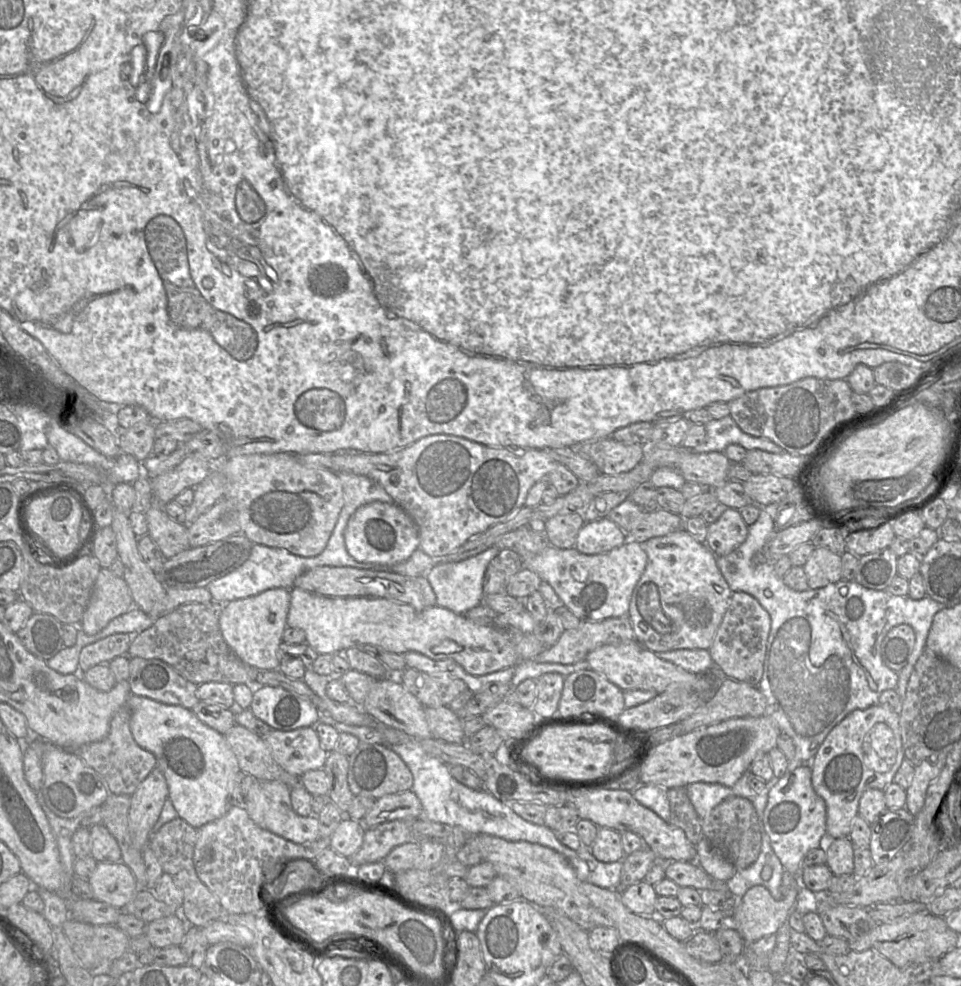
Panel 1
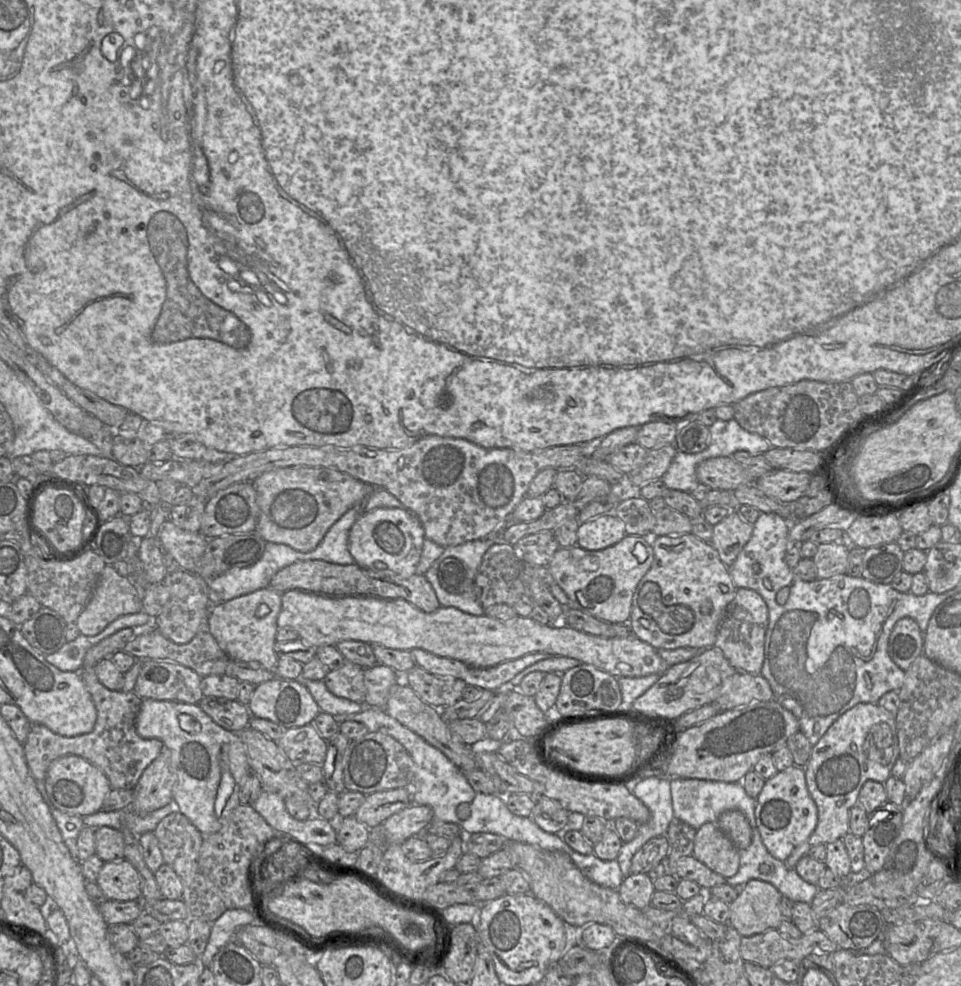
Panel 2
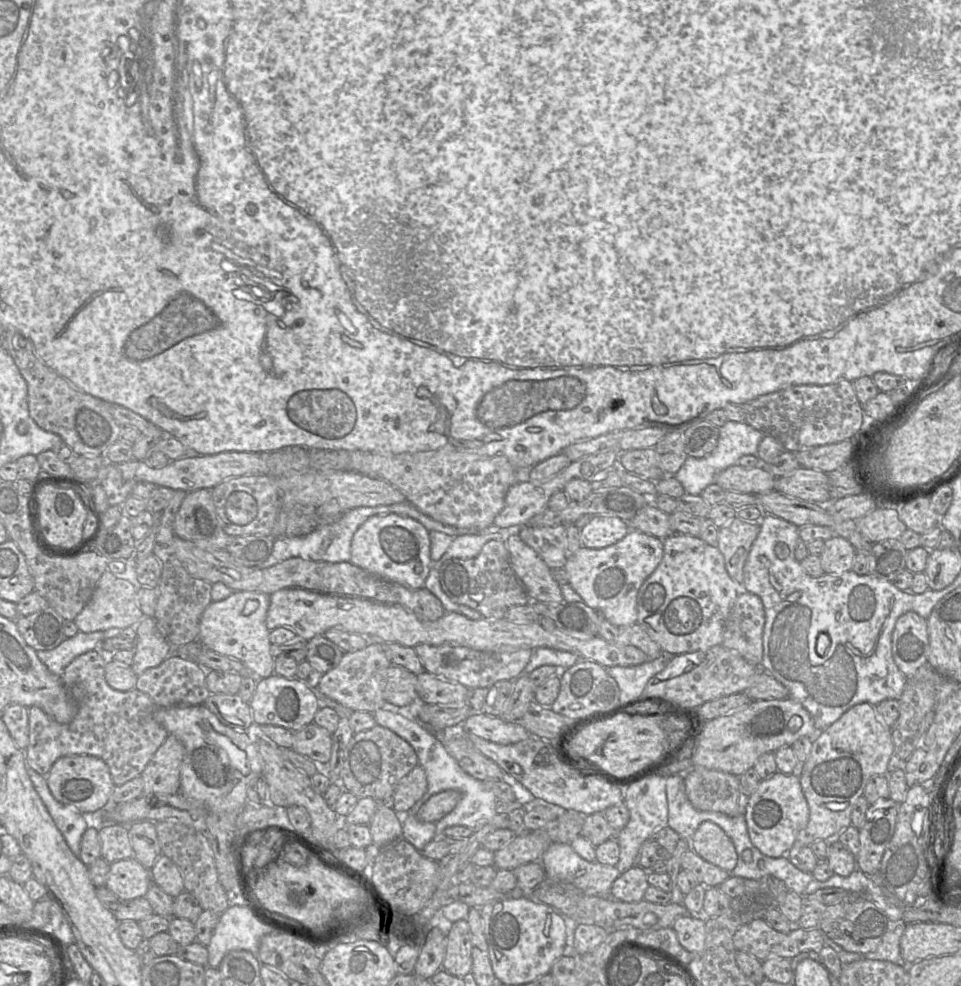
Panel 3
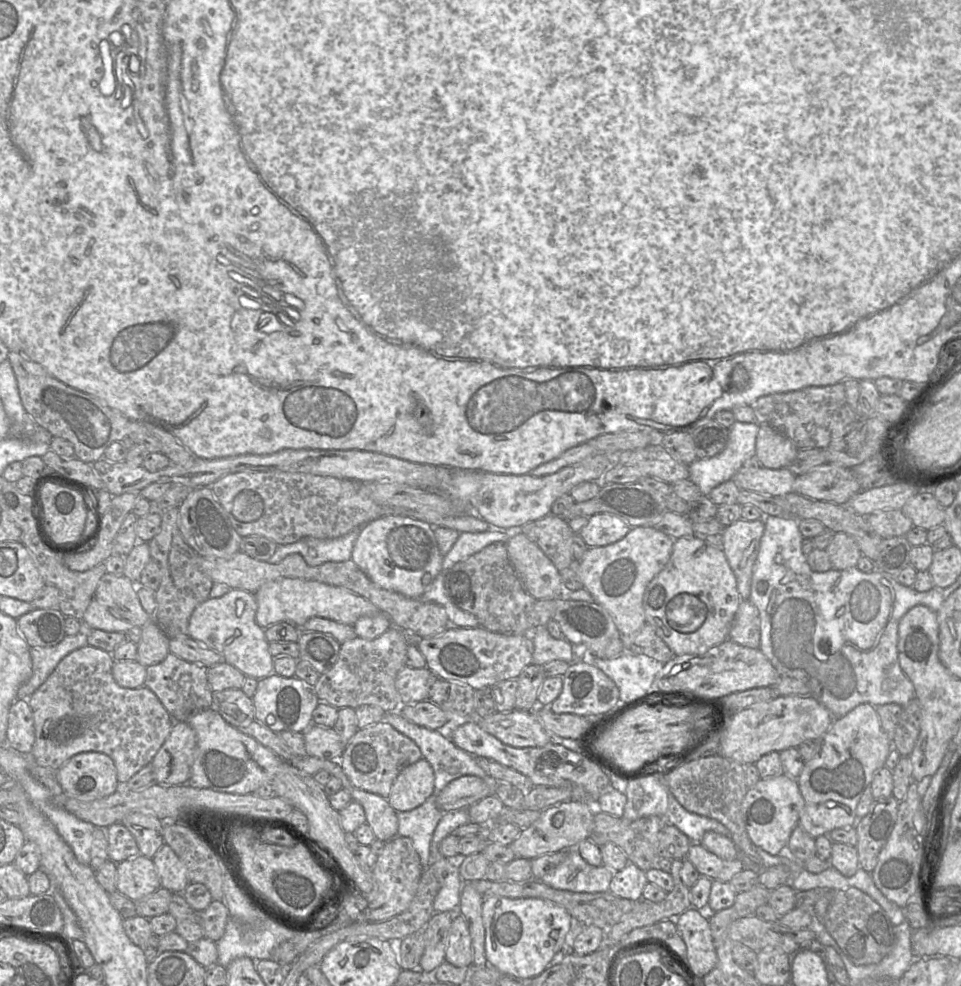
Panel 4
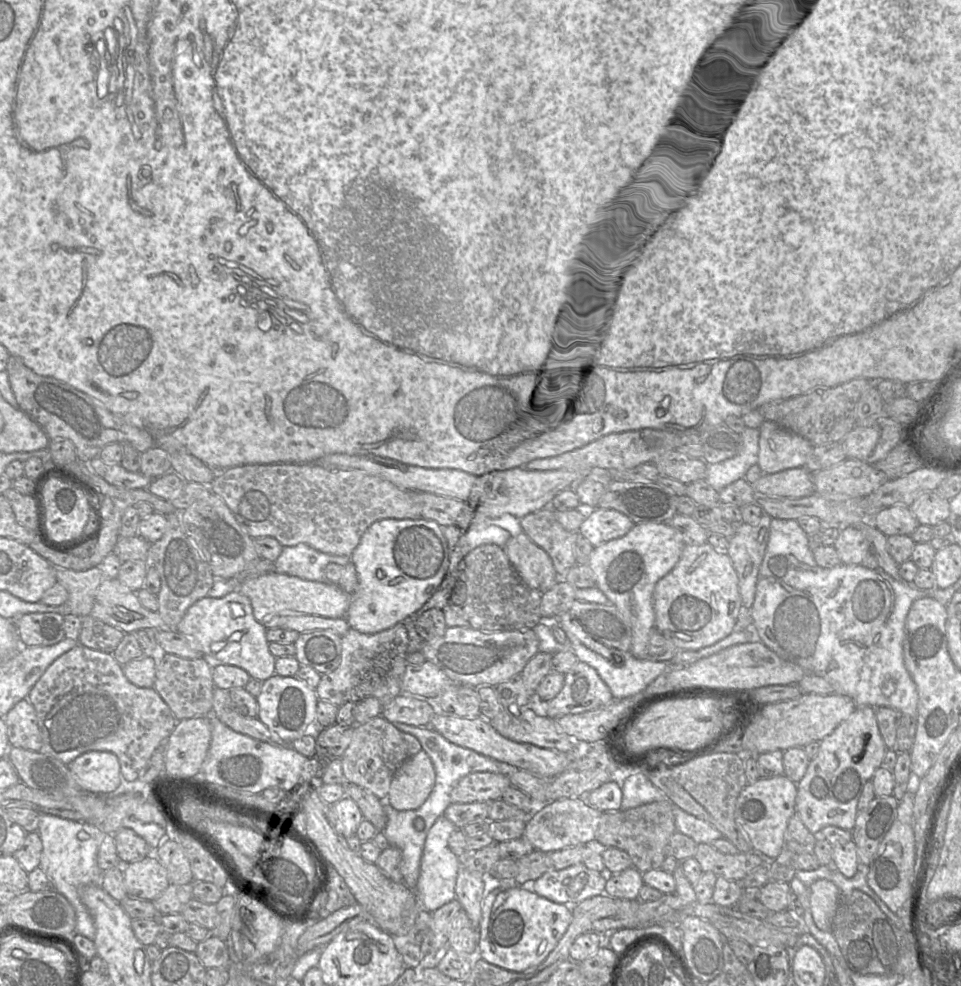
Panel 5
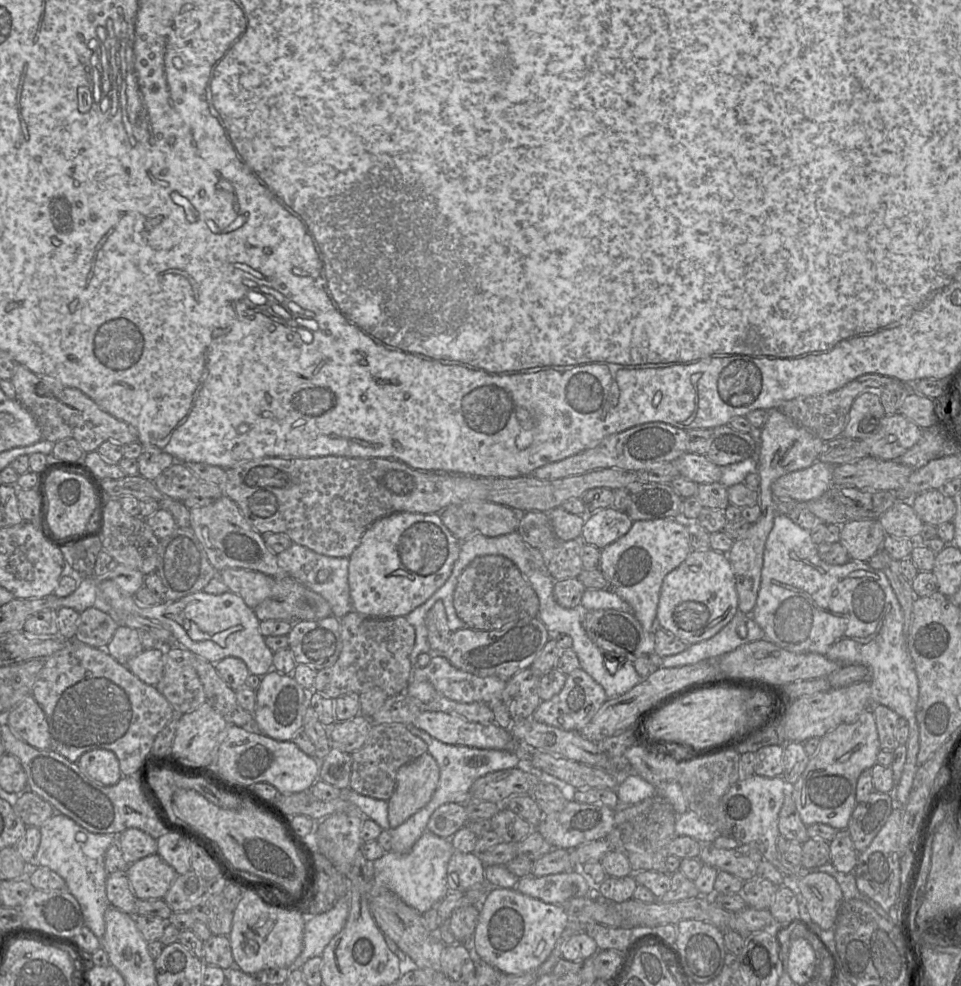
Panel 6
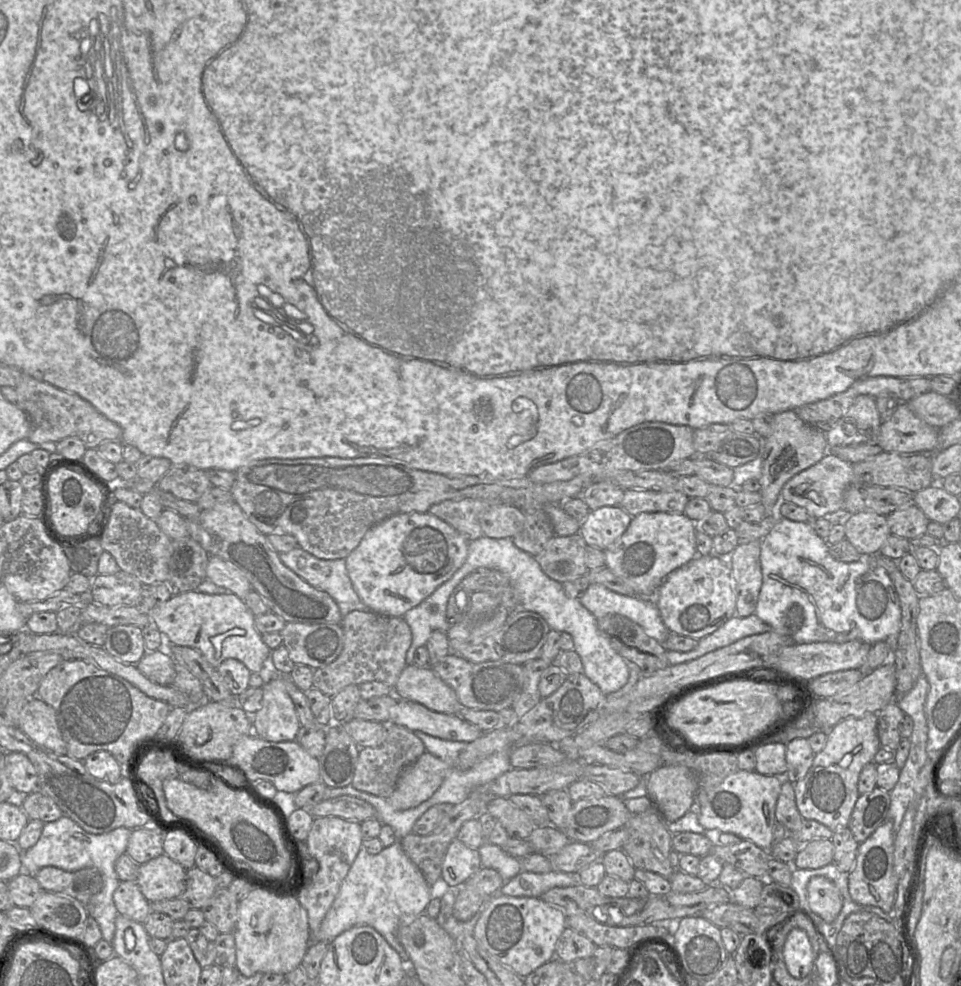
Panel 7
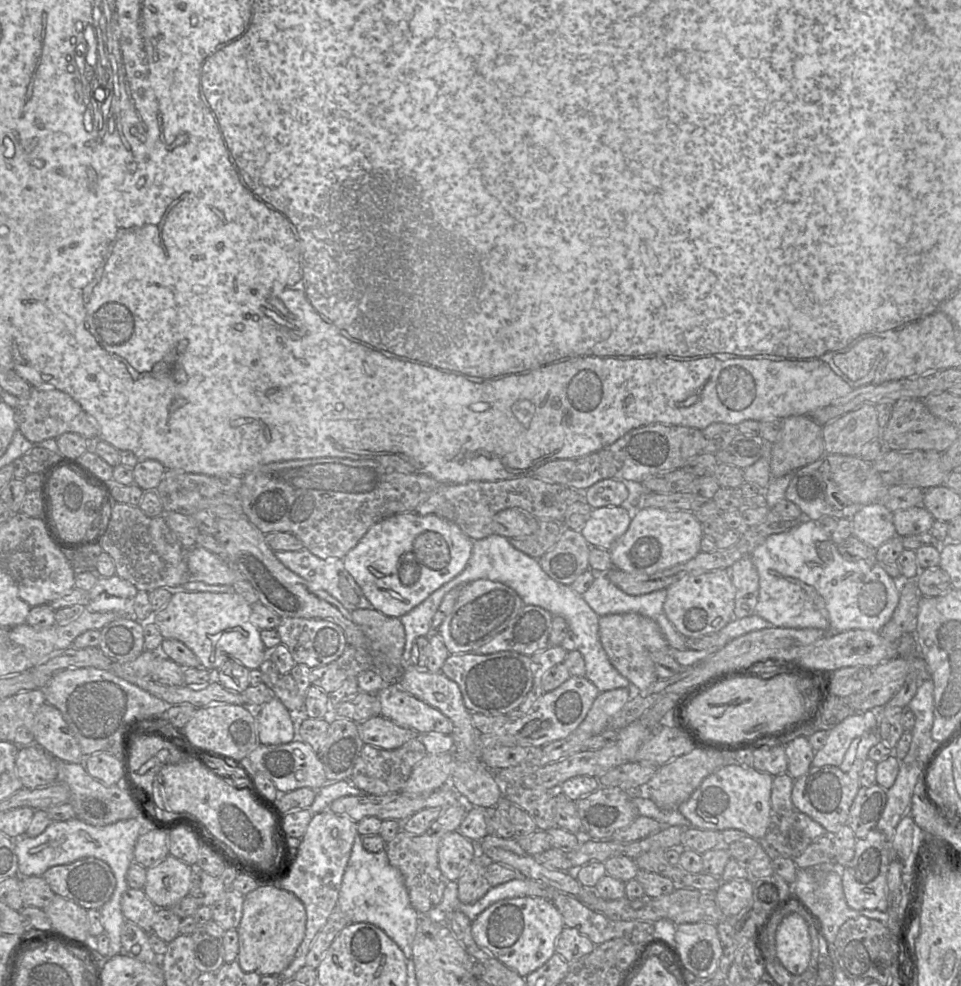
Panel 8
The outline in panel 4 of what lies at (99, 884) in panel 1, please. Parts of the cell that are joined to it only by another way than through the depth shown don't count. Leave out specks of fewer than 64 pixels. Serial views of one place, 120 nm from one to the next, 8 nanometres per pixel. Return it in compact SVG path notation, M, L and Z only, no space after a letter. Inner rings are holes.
M139 854L117 863L117 891L131 900L139 900L160 887L152 858Z

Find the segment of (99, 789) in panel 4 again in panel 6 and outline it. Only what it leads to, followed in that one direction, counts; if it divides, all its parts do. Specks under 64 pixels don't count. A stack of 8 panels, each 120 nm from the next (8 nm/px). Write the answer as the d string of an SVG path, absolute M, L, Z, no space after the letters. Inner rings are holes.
M108 749L85 752L77 763L85 774L103 785L115 785L123 776L118 757Z

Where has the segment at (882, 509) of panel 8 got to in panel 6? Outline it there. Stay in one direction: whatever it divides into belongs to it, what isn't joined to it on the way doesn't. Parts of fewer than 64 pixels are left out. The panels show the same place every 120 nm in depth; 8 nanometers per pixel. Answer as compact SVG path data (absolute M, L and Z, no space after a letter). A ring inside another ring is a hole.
M878 519L849 521L841 526L839 543L847 550L850 559L868 561L883 548L886 532Z

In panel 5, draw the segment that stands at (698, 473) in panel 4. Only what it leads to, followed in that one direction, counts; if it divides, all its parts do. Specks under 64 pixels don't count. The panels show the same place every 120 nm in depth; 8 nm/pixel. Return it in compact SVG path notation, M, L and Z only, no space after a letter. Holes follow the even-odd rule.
M745 426L740 435L742 448L736 456L707 464L704 480L718 493L729 484L744 478L748 469L758 462L759 428Z

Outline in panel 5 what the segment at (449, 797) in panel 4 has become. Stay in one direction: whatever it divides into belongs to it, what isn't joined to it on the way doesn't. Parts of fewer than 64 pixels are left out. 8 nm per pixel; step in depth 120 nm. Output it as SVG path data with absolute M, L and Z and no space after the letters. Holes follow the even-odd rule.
M474 772L458 781L452 789L452 803L493 802L501 799L511 786L509 777L500 773Z

